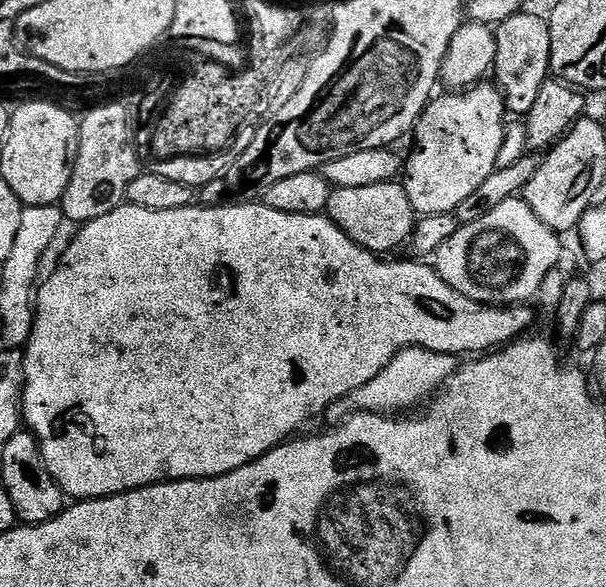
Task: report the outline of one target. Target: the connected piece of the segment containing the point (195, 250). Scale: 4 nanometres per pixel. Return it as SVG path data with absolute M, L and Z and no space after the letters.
M255 201L255 202L241 202L241 203L239 203L239 204L237 204L237 205L235 205L235 206L202 206L202 205L199 205L199 204L193 204L193 205L190 205L190 206L187 206L187 207L186 207L186 208L174 208L174 212L150 212L150 208L138 208L138 207L137 207L137 206L129 206L129 205L127 205L127 204L125 204L125 205L123 205L123 206L119 206L119 207L118 207L118 208L114 208L114 212L106 212L106 216L98 216L98 220L94 220L94 221L93 221L93 222L85 222L85 223L83 223L83 225L81 225L81 226L80 226L80 227L79 227L79 229L77 229L77 230L80 230L80 231L78 231L78 232L77 232L77 234L76 234L76 235L74 235L74 236L73 236L73 238L72 238L72 243L70 243L70 244L69 244L69 246L68 246L68 247L66 247L66 248L65 248L65 250L64 250L64 255L62 255L62 256L61 256L61 258L60 258L60 263L58 263L58 264L57 264L57 266L56 266L56 271L54 271L54 272L53 272L53 274L52 274L52 275L50 275L50 276L49 276L49 278L48 278L48 279L46 279L46 278L47 278L47 277L45 277L45 278L44 278L44 279L43 279L43 282L44 282L44 281L45 281L45 282L44 282L44 287L42 287L42 286L43 286L43 282L42 282L42 285L41 285L41 286L40 286L40 287L39 287L39 290L38 290L38 293L37 293L37 294L36 294L36 295L35 295L35 298L34 298L34 321L33 321L33 323L32 323L32 334L31 334L31 335L30 335L30 336L29 336L29 338L28 338L28 345L27 345L27 347L26 347L26 353L25 353L25 356L24 356L24 400L23 400L23 403L22 403L22 422L23 422L23 425L24 425L24 426L25 426L25 427L27 427L27 429L28 429L28 430L29 430L29 431L30 431L30 433L32 433L32 435L33 435L33 436L35 436L35 438L36 438L36 441L37 441L37 442L39 442L39 443L40 443L40 455L41 455L41 456L42 456L42 460L43 460L43 461L44 461L44 463L45 463L45 464L46 464L46 468L47 468L47 469L48 469L48 471L49 471L49 472L50 472L50 476L51 476L51 477L52 477L52 478L53 478L53 480L55 480L55 481L56 481L56 483L58 483L58 485L59 485L59 486L60 486L60 489L61 489L61 490L63 490L63 491L64 491L64 493L65 493L65 495L67 495L67 497L68 497L68 498L69 498L69 499L72 499L72 500L91 500L91 499L93 499L93 498L109 498L109 497L110 497L110 496L114 496L114 495L115 495L115 494L125 494L125 493L126 493L126 492L130 492L130 491L131 491L131 490L137 490L137 489L138 489L138 488L142 488L142 487L143 487L143 486L153 486L153 485L154 485L154 484L158 484L158 483L159 483L159 482L180 482L180 481L182 481L182 479L184 479L184 478L217 478L217 477L218 477L218 476L222 476L222 475L223 475L223 474L229 474L229 473L230 473L230 472L234 472L234 471L235 471L235 470L237 470L237 469L238 469L238 468L242 468L242 467L243 467L243 466L245 466L245 465L246 465L246 464L250 464L250 463L251 463L251 462L253 462L253 461L254 461L254 460L258 460L258 459L259 459L259 458L260 458L260 457L261 457L261 456L262 456L262 455L263 455L263 454L269 454L269 452L270 452L270 451L272 451L272 449L273 449L273 448L275 448L275 447L276 447L276 446L281 446L281 445L282 445L282 443L283 443L283 442L287 442L287 441L289 441L289 439L291 439L291 438L292 438L292 437L293 437L293 435L295 435L295 434L296 434L296 433L297 433L297 431L299 431L299 430L296 430L296 429L298 429L298 428L299 428L299 426L304 426L304 425L306 425L306 424L307 424L307 422L308 422L308 421L310 421L310 420L311 420L311 418L316 418L316 417L318 417L318 416L319 416L319 414L320 414L320 413L322 413L322 412L323 412L323 410L324 410L324 409L326 409L326 408L327 408L327 406L332 406L332 405L334 405L334 404L335 404L335 402L340 402L340 401L342 401L342 400L343 400L343 398L348 398L348 399L351 399L351 398L352 398L352 397L353 397L353 395L355 395L355 393L356 393L356 391L357 391L357 390L361 390L361 388L362 388L362 387L363 387L363 386L365 386L365 385L366 385L366 384L370 384L370 380L374 380L374 376L378 376L378 372L382 372L382 368L386 368L386 364L390 364L390 360L394 360L394 356L398 356L398 355L399 355L399 354L400 354L400 351L401 351L401 350L411 350L411 349L412 349L412 347L413 347L413 346L420 346L420 347L421 347L421 348L422 348L422 349L424 349L424 350L429 350L429 351L430 351L430 352L438 352L438 353L439 353L439 354L450 354L450 355L453 355L453 356L461 356L461 355L460 355L460 354L472 354L472 355L468 355L468 356L480 356L480 355L483 355L483 354L484 354L484 353L485 353L485 352L492 352L492 351L495 351L495 350L496 350L496 349L497 349L497 348L503 348L503 347L505 347L505 346L507 346L507 345L508 345L508 343L509 343L509 342L514 342L514 341L516 341L516 339L518 339L518 338L522 338L522 337L525 337L525 335L527 335L527 334L528 334L528 333L529 333L529 331L531 331L531 330L528 330L528 329L530 329L530 328L531 328L531 326L532 326L532 310L531 310L531 309L532 309L532 308L533 308L533 307L532 307L532 306L531 306L531 305L528 305L528 304L517 304L517 305L515 305L515 306L497 306L497 307L495 307L495 306L483 306L483 305L482 305L482 303L480 303L480 302L475 302L475 301L474 301L474 300L470 300L470 299L469 299L469 298L467 298L467 297L466 297L466 296L462 296L462 292L454 292L454 288L450 288L450 284L446 284L446 280L442 280L442 276L441 276L441 275L440 275L440 273L438 273L438 271L436 271L436 270L435 270L435 269L434 269L434 268L433 268L433 267L432 267L432 266L431 266L431 265L428 265L428 266L419 266L419 264L418 264L418 263L416 263L416 262L388 262L388 261L392 261L392 260L385 260L385 259L384 259L384 258L383 258L383 257L380 257L380 256L377 256L377 255L374 255L374 254L372 254L372 253L371 253L371 252L370 252L370 251L368 251L368 250L364 250L364 249L362 249L362 247L361 247L361 246L359 246L359 245L358 245L358 244L354 244L354 240L350 240L350 236L346 236L346 232L342 232L342 231L341 231L341 230L340 230L340 229L338 229L338 227L337 227L337 226L335 226L335 225L334 225L334 224L333 224L333 223L332 223L332 221L330 221L330 220L329 220L329 219L328 219L328 217L327 217L327 216L321 216L321 215L319 215L319 214L315 214L315 215L314 215L314 216L290 216L290 215L289 215L289 214L287 214L287 213L286 213L286 212L274 212L274 208L266 208L266 207L265 207L265 206L264 206L264 205L262 205L262 204L261 204L261 203L260 203L260 202L259 202L259 201Z

